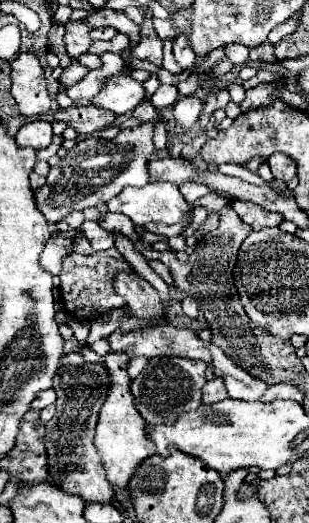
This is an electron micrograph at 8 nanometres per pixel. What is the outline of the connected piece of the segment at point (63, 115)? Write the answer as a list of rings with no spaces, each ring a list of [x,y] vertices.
[[[71,105],[67,109],[61,109],[55,113],[55,121],[65,121],[69,127],[73,127],[81,135],[93,135],[95,131],[103,131],[109,125],[115,125],[117,115],[111,111],[101,111],[99,107],[77,107]]]

